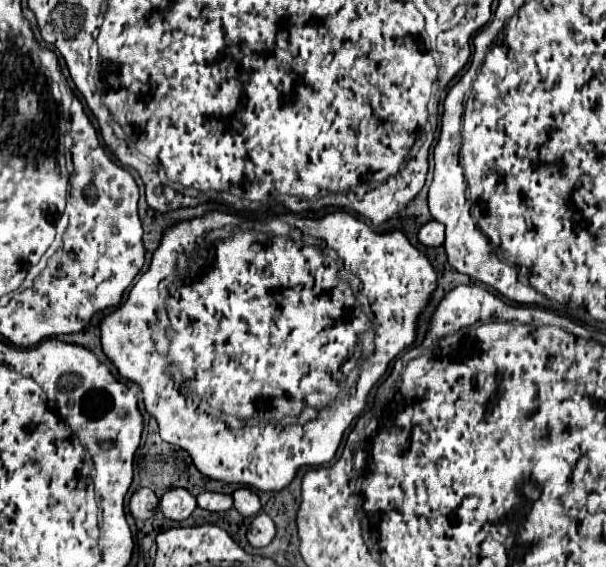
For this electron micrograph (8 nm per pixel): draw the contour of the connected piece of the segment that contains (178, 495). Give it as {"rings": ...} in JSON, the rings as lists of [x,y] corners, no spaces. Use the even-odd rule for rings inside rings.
{"rings":[[[170,489],[160,499],[160,511],[166,519],[184,521],[196,509],[196,499],[186,489]]]}

